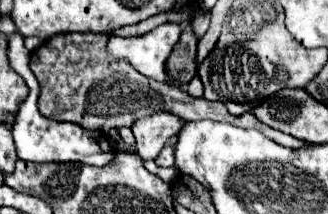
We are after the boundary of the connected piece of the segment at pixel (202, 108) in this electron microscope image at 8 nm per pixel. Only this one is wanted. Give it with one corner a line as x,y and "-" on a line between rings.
61,34
45,40
43,46
39,46
31,54
31,70
41,86
39,110
43,116
61,122
75,122
89,130
109,132
113,128
131,126
135,120
143,116
151,116
155,112
169,112
179,116
183,122
213,120
213,122
227,122
239,128
255,128
267,138
291,150
301,150
311,146
309,142
303,142
299,138
287,136
279,130
265,126
251,112
233,116
229,114
223,102
193,98
181,88
161,86
159,82
153,82
151,78
145,78
143,74
133,70
129,62
117,62
115,58
109,58
105,46
107,46
107,38
95,34

